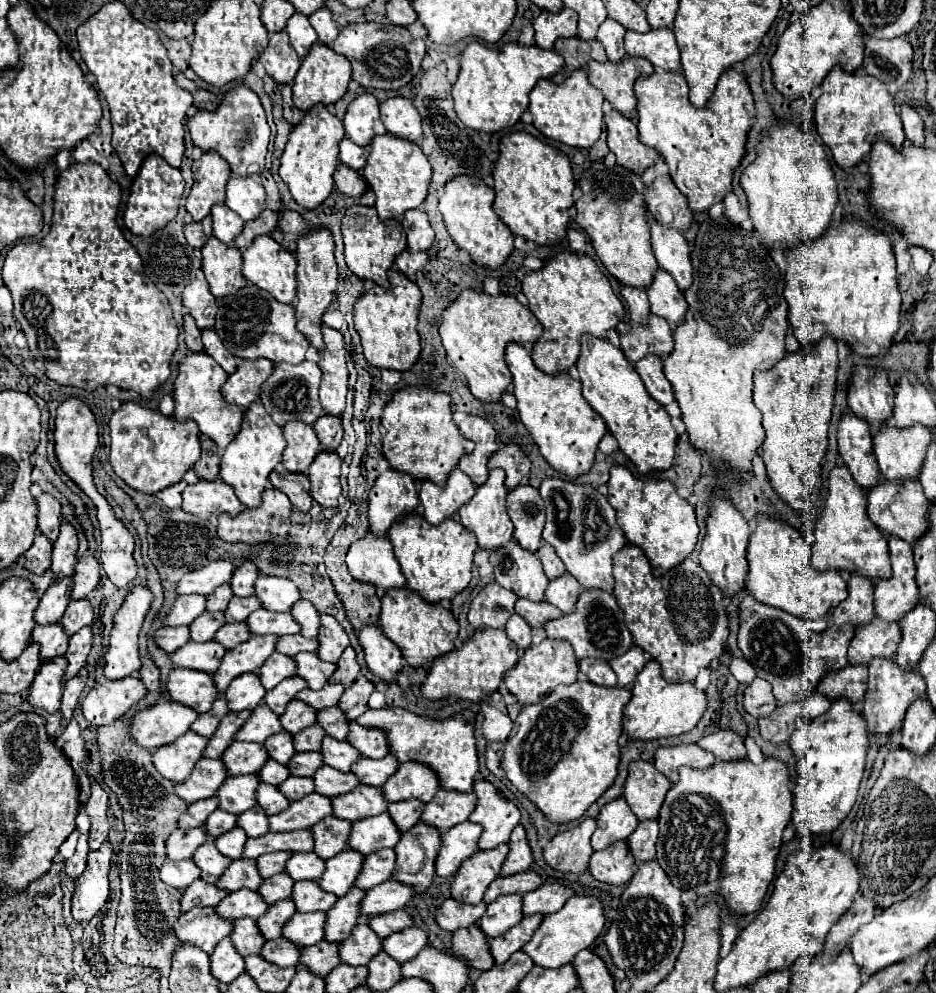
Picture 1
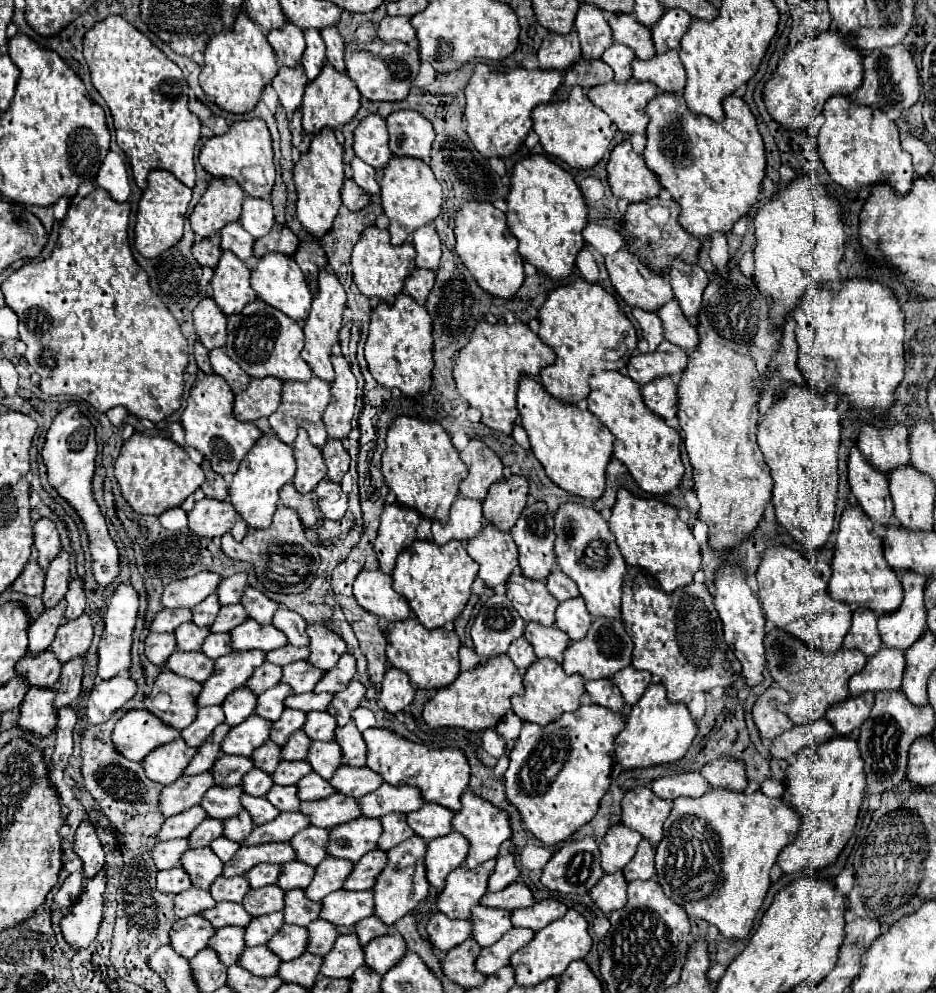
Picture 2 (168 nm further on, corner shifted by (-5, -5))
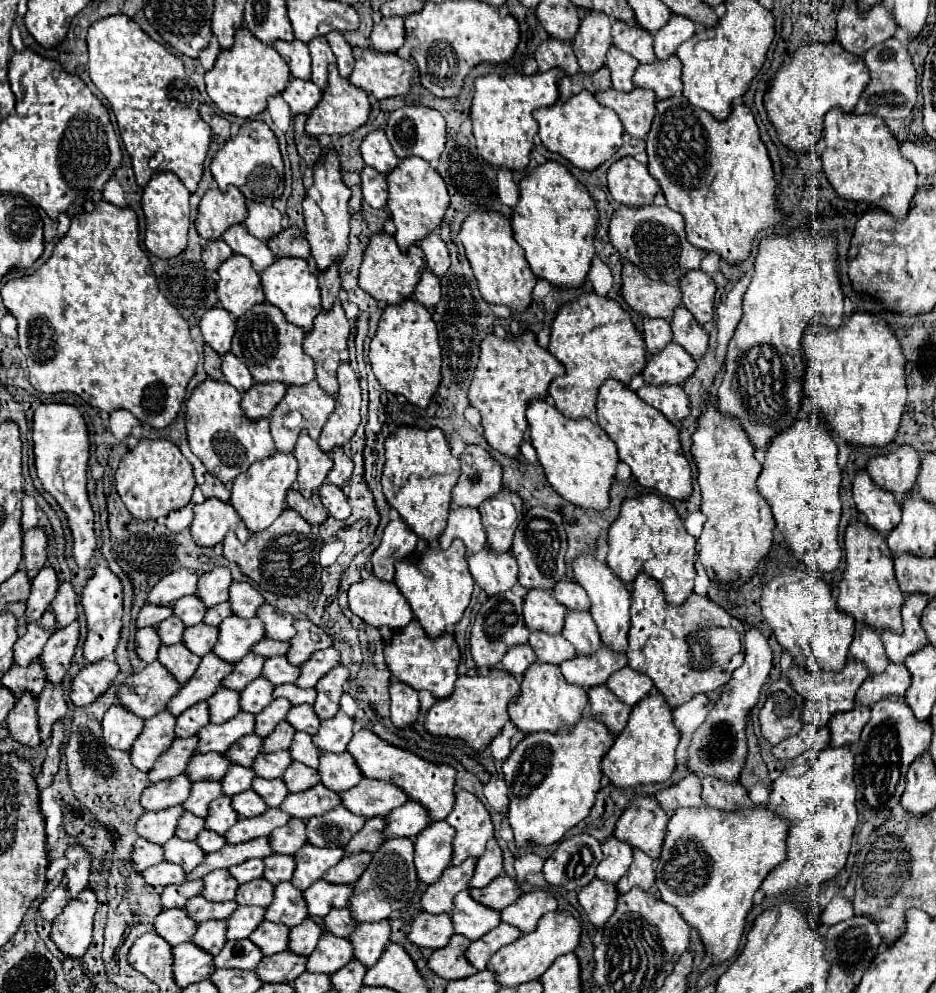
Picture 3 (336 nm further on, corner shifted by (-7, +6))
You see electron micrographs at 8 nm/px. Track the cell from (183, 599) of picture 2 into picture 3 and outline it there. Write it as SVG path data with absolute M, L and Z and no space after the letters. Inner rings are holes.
M188 568L174 570L160 578L160 582L150 590L148 602L150 604L172 604L180 600L182 596L196 594L196 582L200 580L200 574Z

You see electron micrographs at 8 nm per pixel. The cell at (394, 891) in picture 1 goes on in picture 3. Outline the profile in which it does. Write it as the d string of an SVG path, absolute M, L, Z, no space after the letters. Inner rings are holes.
M318 880L308 890L304 890L304 900L312 918L324 918L332 908L346 908L352 896L352 884L330 884Z

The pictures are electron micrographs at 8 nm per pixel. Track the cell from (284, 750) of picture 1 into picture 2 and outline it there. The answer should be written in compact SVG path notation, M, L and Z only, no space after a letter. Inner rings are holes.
M266 741L262 747L258 747L250 755L250 759L252 759L252 763L254 763L256 769L262 769L264 773L272 775L274 773L274 767L280 761L280 747L274 745L274 743L270 743L270 741Z

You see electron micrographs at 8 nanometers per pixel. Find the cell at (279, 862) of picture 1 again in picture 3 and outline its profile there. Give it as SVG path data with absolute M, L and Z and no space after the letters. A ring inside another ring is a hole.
M252 858L252 860L246 860L242 864L236 864L230 868L232 876L244 884L244 882L250 882L250 880L256 880L264 874L264 860L262 858Z

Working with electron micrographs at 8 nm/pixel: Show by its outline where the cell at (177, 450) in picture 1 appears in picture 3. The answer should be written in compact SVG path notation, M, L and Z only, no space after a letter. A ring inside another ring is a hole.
M140 438L138 444L122 456L114 478L122 502L132 512L132 516L140 520L148 518L156 520L172 510L186 506L196 486L192 464L184 458L178 446L168 440L150 440L150 438Z

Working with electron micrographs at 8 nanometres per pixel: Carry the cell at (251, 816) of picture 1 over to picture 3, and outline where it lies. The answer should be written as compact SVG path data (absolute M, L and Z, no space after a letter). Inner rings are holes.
M220 796L210 804L210 812L206 816L206 828L214 830L218 834L228 832L238 822L238 812L232 808L232 798L230 796Z

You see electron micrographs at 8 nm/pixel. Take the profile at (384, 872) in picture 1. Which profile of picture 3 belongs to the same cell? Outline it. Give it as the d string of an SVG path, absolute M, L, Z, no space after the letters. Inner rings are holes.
M356 852L356 854L346 854L340 864L332 866L328 874L324 874L324 880L332 884L354 884L358 876L364 874L368 864L372 862L372 854L368 852Z

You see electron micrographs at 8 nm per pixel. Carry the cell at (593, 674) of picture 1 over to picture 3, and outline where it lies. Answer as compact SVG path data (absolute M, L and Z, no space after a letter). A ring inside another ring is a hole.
M600 684L600 688L590 688L588 700L592 706L592 714L602 720L612 734L620 734L620 730L628 722L632 708L628 708L628 704L624 704L622 700L616 700L616 696L612 696L612 692L608 692L604 684Z

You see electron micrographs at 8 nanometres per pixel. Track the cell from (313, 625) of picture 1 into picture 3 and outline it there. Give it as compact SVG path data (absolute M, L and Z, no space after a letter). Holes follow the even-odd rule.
M262 604L262 606L258 608L258 618L260 618L260 620L264 622L264 626L266 626L266 638L288 642L288 640L292 640L292 636L296 634L294 616L278 612L272 604Z

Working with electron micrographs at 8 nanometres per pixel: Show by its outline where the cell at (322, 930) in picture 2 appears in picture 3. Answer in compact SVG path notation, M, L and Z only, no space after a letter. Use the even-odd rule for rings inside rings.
M306 918L302 924L298 924L290 930L290 948L288 950L310 956L312 950L316 948L320 934L322 934L322 926L316 924L312 918Z

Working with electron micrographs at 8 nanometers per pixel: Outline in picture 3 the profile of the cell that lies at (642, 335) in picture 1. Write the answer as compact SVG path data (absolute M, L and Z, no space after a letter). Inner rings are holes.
M672 340L662 352L646 360L642 376L646 384L680 384L694 372L694 368L692 356Z

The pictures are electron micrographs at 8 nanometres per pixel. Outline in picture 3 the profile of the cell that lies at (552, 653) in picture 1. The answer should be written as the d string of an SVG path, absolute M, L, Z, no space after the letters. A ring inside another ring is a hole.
M534 662L528 668L528 672L524 674L522 692L508 706L508 714L510 714L510 720L524 734L532 734L532 732L540 732L540 730L556 732L558 728L562 728L566 724L578 722L586 704L588 704L588 696L586 696L584 688L576 688L576 684L568 684L560 672L560 666Z

